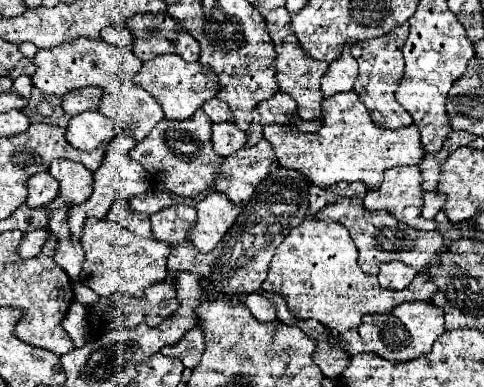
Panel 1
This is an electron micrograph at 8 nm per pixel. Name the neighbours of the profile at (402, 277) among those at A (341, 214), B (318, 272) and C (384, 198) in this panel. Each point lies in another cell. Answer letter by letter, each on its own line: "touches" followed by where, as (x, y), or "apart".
A: touches (399, 261)
B: touches (392, 289)
C: apart

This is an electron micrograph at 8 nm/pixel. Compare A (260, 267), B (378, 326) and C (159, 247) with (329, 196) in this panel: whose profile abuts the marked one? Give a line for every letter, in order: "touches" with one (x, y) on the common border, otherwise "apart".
A: touches (308, 200)
B: apart
C: apart

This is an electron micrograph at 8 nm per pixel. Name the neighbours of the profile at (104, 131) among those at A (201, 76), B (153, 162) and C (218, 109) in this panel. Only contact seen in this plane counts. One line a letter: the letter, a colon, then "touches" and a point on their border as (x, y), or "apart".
A: apart
B: apart
C: apart

